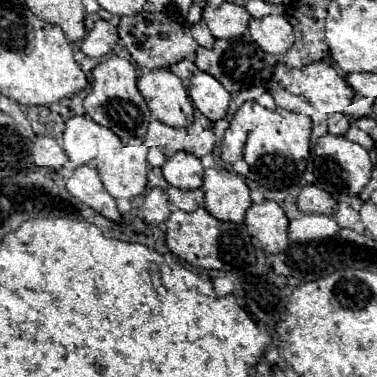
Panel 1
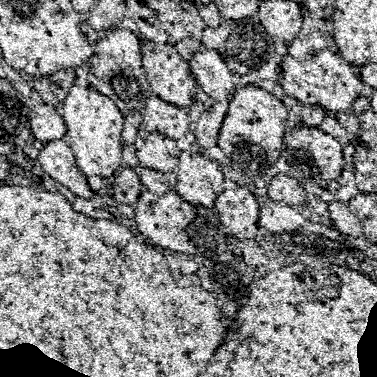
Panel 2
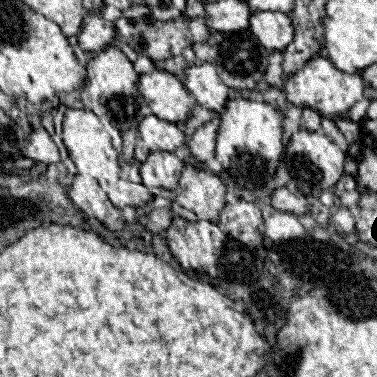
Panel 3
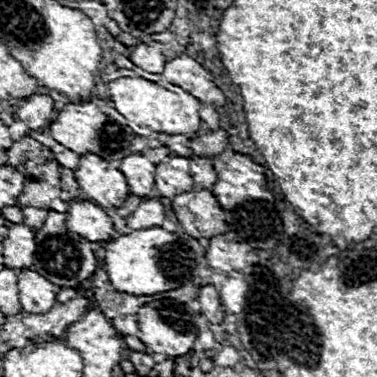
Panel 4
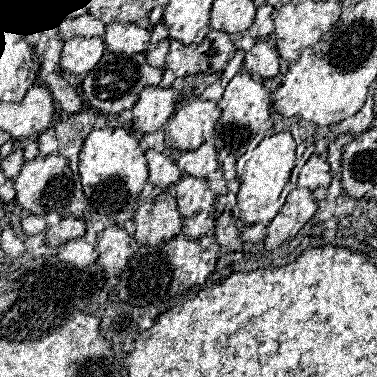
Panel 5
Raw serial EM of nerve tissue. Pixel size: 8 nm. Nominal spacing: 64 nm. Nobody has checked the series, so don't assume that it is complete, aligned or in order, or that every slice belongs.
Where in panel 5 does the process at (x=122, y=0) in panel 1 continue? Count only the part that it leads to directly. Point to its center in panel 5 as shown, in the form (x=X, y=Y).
(x=233, y=12)

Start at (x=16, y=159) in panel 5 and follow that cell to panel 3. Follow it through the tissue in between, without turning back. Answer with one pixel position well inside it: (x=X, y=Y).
(x=351, y=131)

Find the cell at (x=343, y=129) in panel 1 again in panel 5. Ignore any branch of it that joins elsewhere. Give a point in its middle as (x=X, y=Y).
(x=48, y=143)

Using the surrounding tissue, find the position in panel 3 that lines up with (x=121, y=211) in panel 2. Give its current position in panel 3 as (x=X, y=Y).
(x=154, y=239)

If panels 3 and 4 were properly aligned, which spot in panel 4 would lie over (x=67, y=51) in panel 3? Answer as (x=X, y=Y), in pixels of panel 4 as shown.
(x=51, y=84)

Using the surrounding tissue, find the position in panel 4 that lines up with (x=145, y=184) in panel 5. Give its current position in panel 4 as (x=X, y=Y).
(x=164, y=226)

